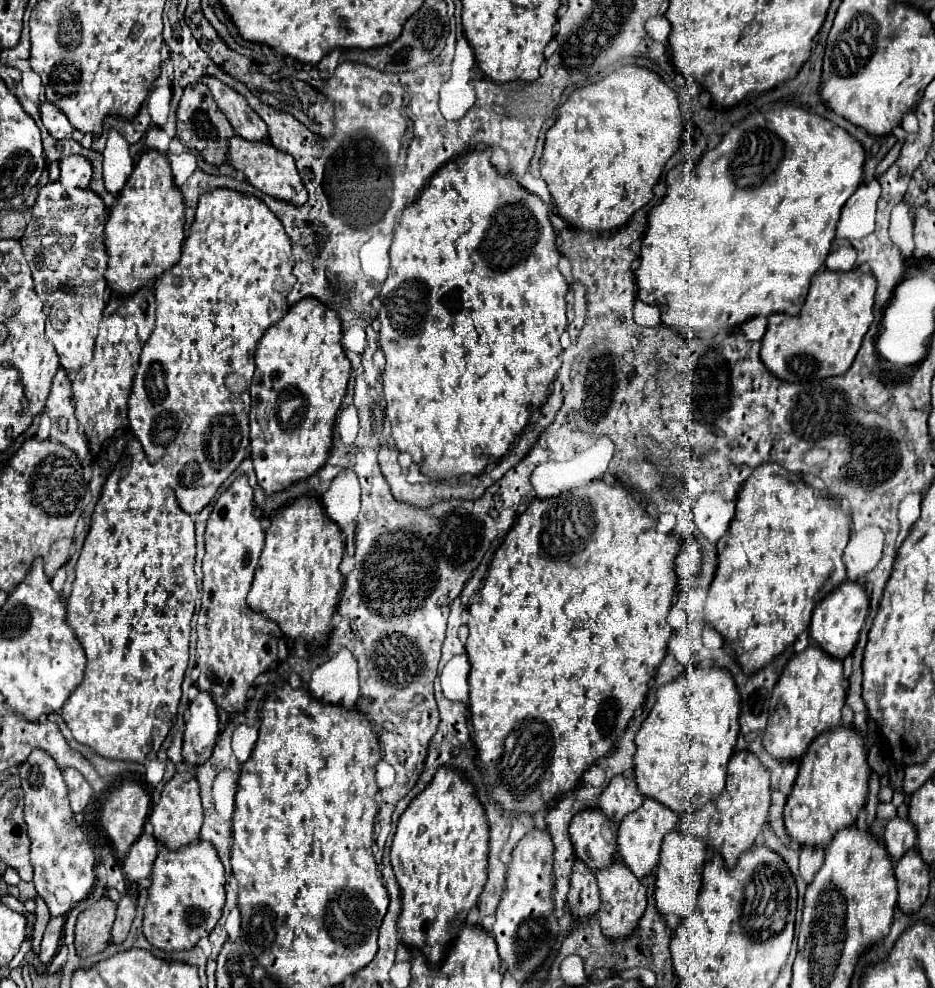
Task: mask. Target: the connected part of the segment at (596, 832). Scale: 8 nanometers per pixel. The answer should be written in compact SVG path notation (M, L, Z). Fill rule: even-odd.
M598 808L592 812L580 812L570 824L574 856L590 870L608 868L618 858L616 830L618 826L612 824L612 820L606 820Z

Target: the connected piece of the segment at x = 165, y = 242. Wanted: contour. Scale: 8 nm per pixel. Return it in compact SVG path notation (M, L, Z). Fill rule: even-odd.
M156 150L142 154L110 210L104 242L108 254L108 270L104 272L104 278L108 288L118 296L138 292L180 260L180 248L184 242L184 204L180 190L174 188L170 162L164 154Z

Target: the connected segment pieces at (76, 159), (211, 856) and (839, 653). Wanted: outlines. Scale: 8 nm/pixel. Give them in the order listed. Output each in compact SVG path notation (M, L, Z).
M68 156L60 160L60 182L66 188L88 188L92 176L90 162L84 156Z
M198 840L182 850L168 850L160 846L150 880L152 886L144 908L142 932L152 946L164 952L190 950L200 938L208 936L222 918L222 908L226 902L224 868L210 842Z
M844 582L840 584L830 596L826 596L826 600L822 600L822 604L818 604L818 608L814 608L814 616L812 616L812 624L810 624L810 638L832 658L836 660L844 660L846 656L852 654L856 642L858 642L858 634L864 626L864 620L868 616L868 594L864 590L864 586L860 586L858 582Z

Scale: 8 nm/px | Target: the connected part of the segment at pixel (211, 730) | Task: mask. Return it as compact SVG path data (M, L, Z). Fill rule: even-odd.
M200 692L196 700L190 704L190 716L184 730L184 744L182 744L182 758L190 766L202 766L218 740L218 710L216 704Z

